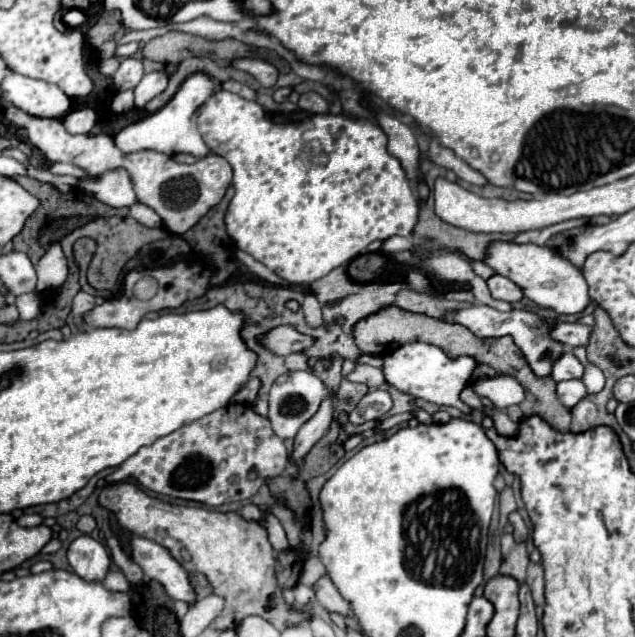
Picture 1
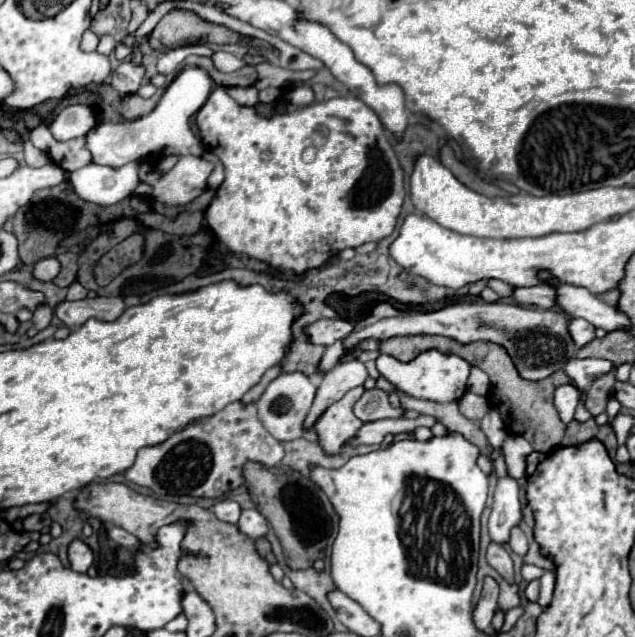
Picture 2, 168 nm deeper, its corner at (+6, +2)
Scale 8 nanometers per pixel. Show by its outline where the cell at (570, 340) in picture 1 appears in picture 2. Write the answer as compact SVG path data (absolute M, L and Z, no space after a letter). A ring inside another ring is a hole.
M571 319L569 331L571 331L571 337L575 339L577 347L583 347L595 339L595 327L585 319Z

